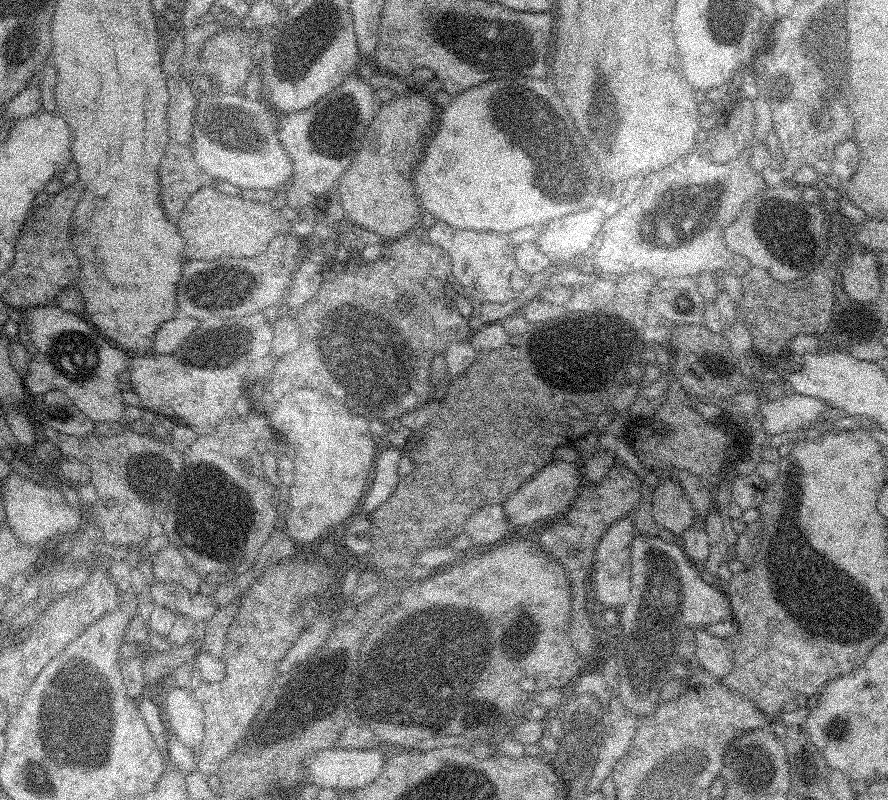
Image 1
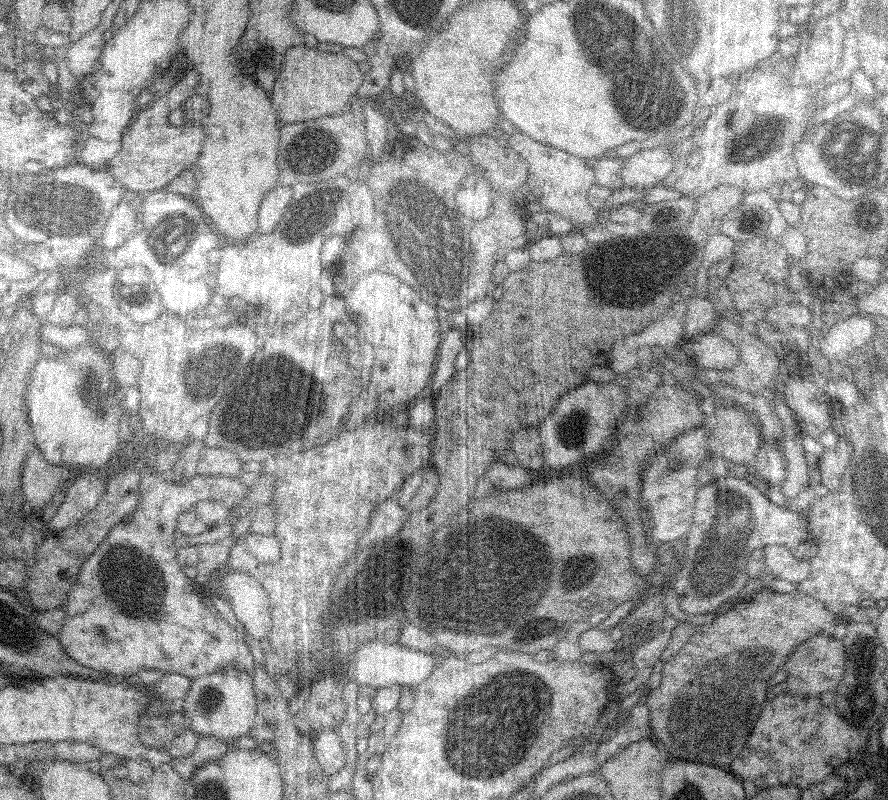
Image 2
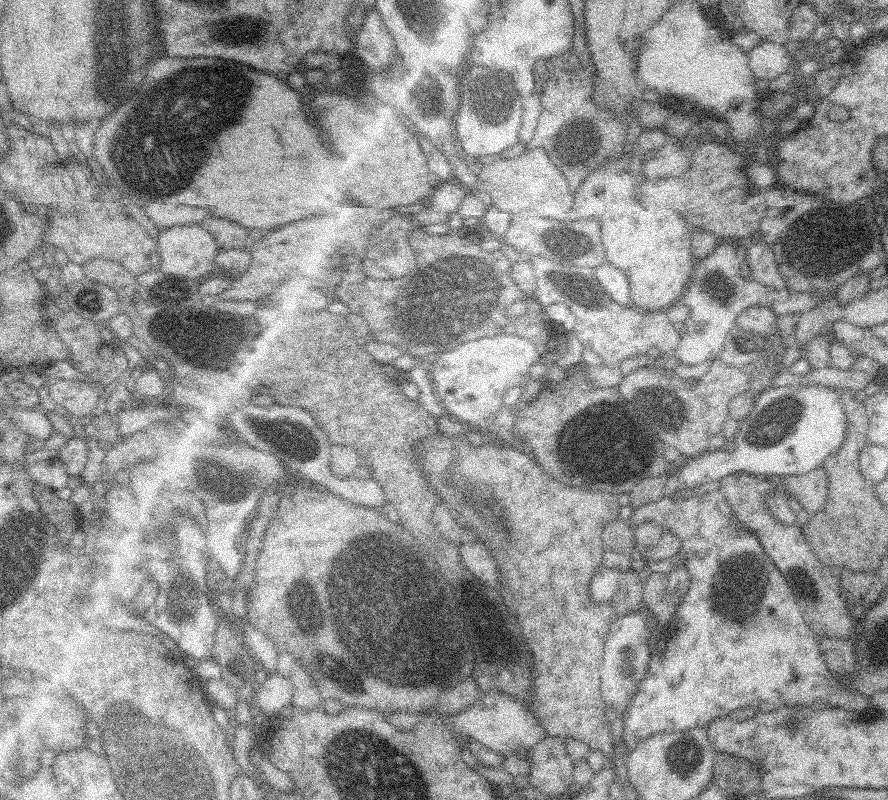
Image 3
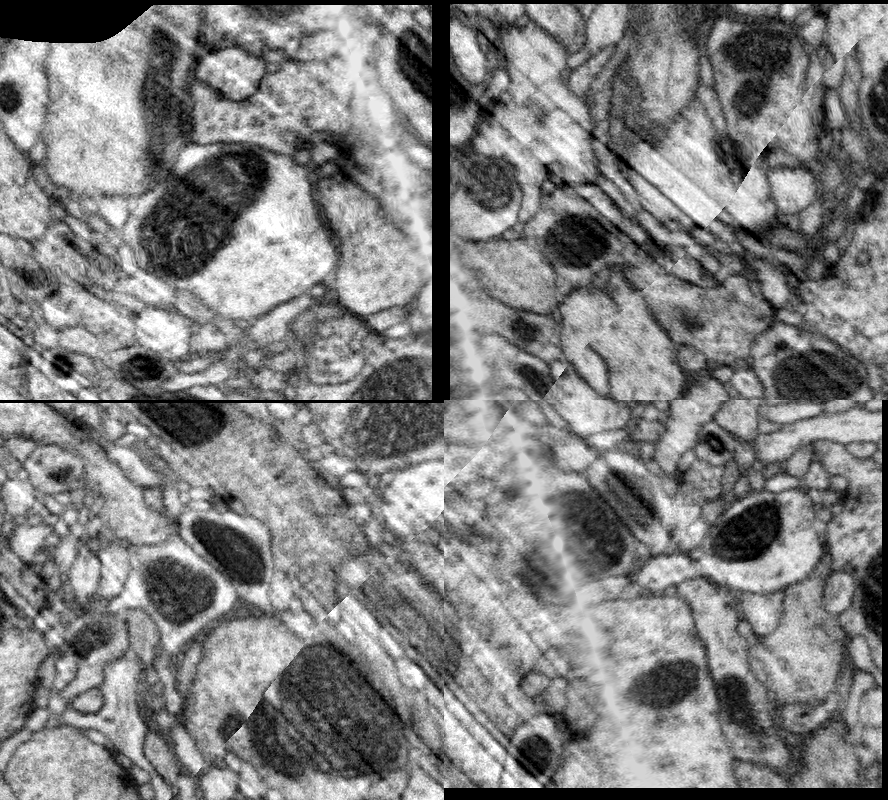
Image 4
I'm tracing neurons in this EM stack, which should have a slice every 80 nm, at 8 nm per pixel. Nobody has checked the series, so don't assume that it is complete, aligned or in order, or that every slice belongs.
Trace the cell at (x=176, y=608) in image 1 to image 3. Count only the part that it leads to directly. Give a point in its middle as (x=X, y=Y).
(x=740, y=637)

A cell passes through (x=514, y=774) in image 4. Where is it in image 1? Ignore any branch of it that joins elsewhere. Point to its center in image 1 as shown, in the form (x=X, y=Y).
(x=186, y=718)

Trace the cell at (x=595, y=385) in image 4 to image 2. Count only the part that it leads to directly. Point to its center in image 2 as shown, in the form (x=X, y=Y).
(x=268, y=214)

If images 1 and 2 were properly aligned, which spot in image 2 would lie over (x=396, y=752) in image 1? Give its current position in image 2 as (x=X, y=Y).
(x=455, y=658)

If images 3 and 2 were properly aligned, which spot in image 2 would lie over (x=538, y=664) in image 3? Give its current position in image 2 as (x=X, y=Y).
(x=336, y=605)

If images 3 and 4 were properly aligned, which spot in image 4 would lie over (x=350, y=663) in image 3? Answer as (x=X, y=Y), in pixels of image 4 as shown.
(x=298, y=762)

